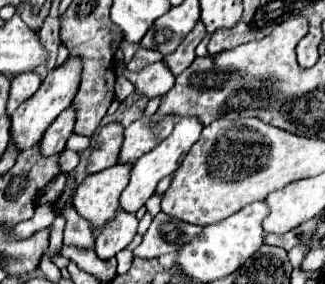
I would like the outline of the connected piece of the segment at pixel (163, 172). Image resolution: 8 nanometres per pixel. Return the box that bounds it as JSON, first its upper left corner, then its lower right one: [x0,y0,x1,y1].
[121,118,203,212]

